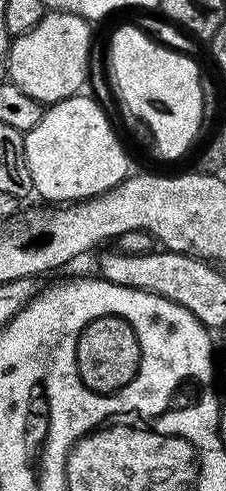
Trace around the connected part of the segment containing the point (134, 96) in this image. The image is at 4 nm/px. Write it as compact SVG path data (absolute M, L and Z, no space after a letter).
M117 28L109 40L109 72L117 87L117 96L133 116L138 116L149 127L153 144L165 160L177 160L193 144L201 132L201 119L205 116L205 92L201 89L201 68L189 56L156 44L141 28Z

